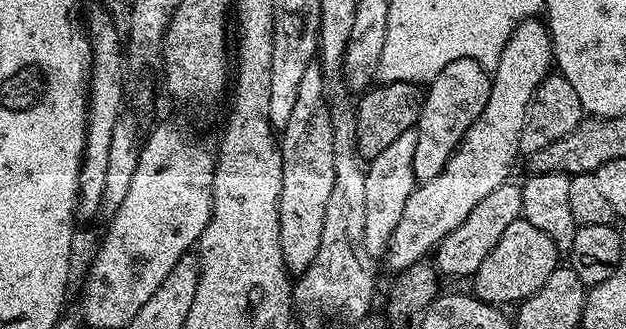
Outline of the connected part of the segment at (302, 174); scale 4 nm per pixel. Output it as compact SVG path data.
M316 65L308 67L298 84L290 121L286 121L278 139L282 157L280 244L288 270L296 277L303 276L314 257L318 257L322 221L326 221L326 201L330 201L330 189L334 183L334 135L329 106L323 70Z

